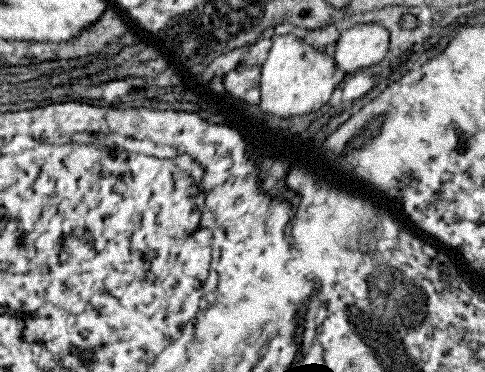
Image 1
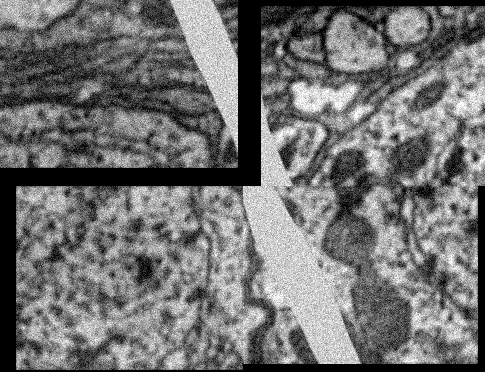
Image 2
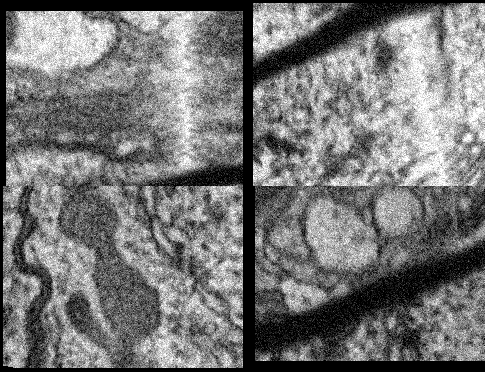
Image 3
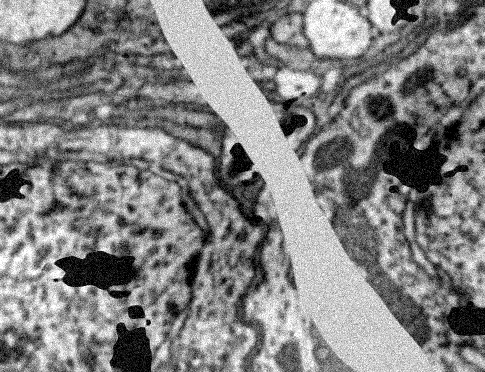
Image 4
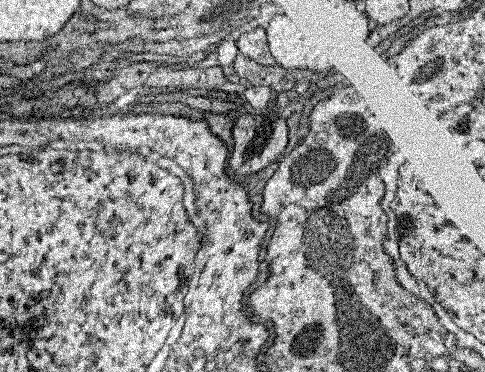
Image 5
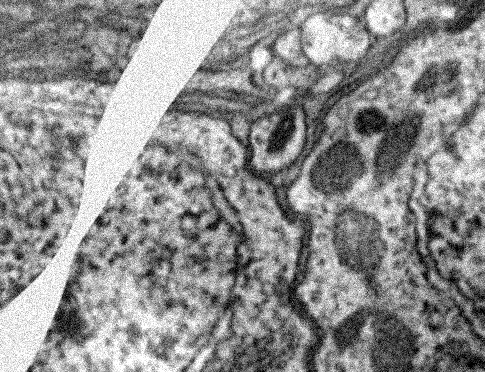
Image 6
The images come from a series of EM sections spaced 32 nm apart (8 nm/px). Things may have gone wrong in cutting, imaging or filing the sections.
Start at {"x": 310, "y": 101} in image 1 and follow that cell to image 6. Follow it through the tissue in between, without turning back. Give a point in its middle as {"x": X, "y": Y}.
{"x": 324, "y": 38}

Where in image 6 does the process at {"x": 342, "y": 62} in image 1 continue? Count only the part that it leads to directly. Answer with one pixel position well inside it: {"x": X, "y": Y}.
{"x": 385, "y": 14}

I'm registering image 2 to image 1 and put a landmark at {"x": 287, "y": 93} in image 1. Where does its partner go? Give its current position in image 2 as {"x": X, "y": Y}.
{"x": 349, "y": 59}

